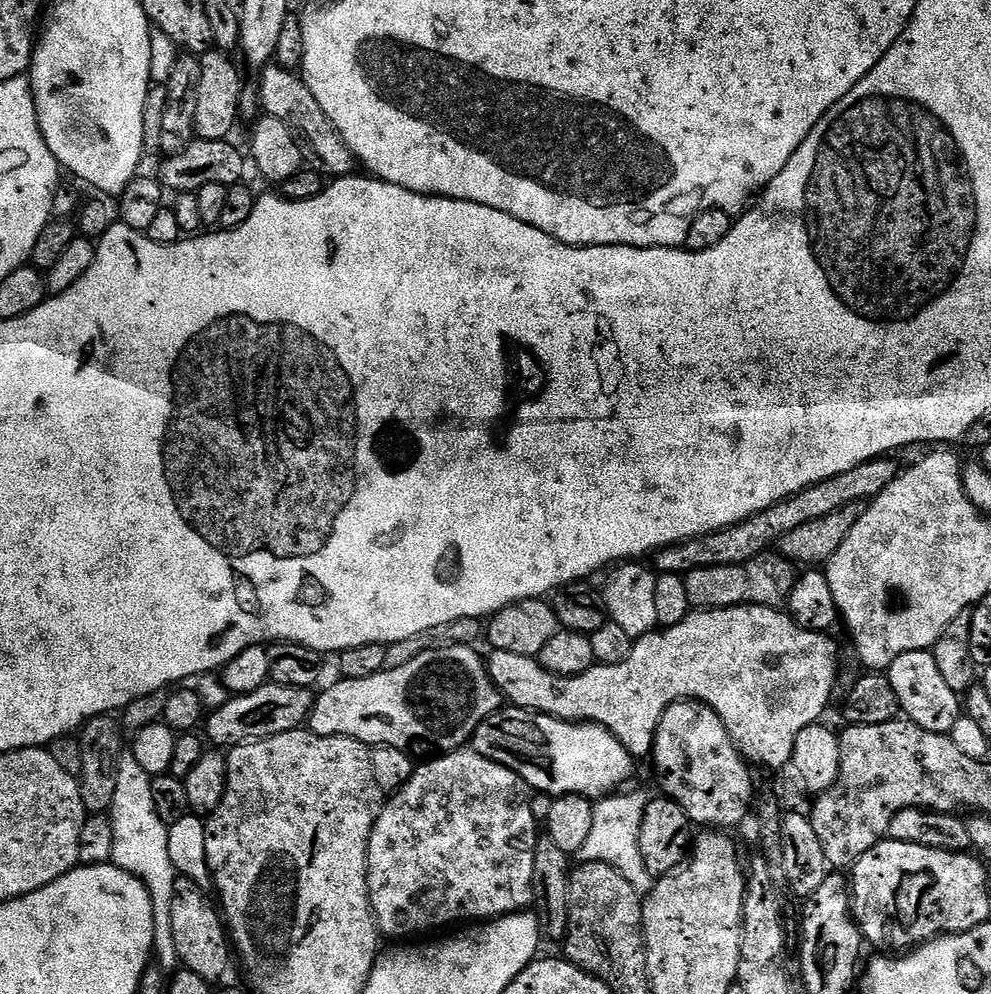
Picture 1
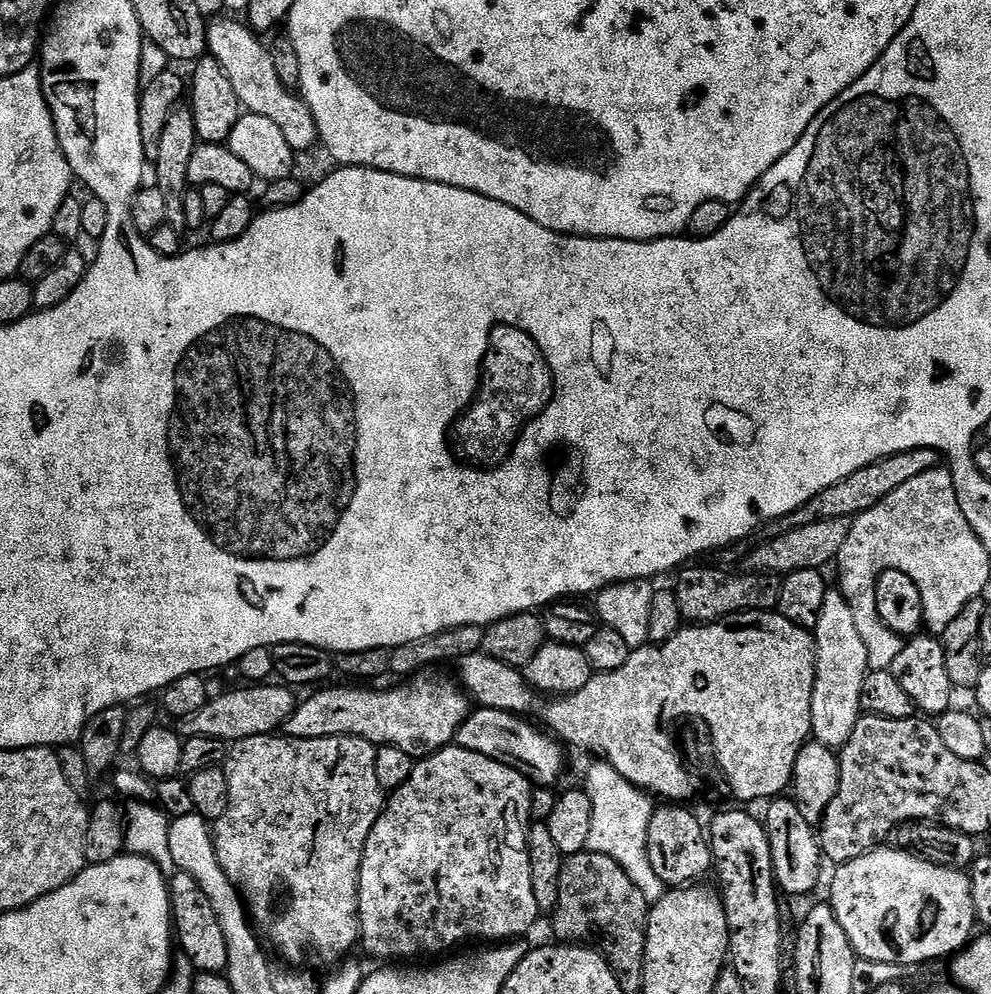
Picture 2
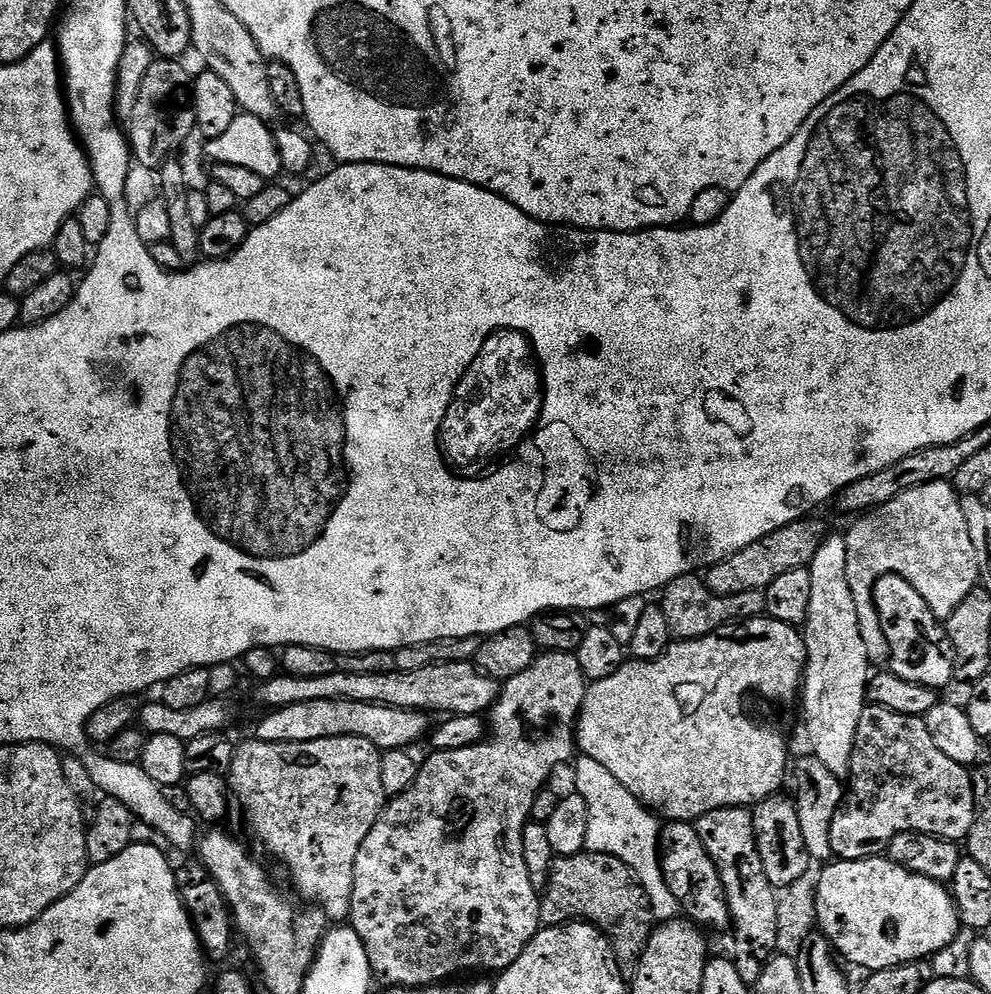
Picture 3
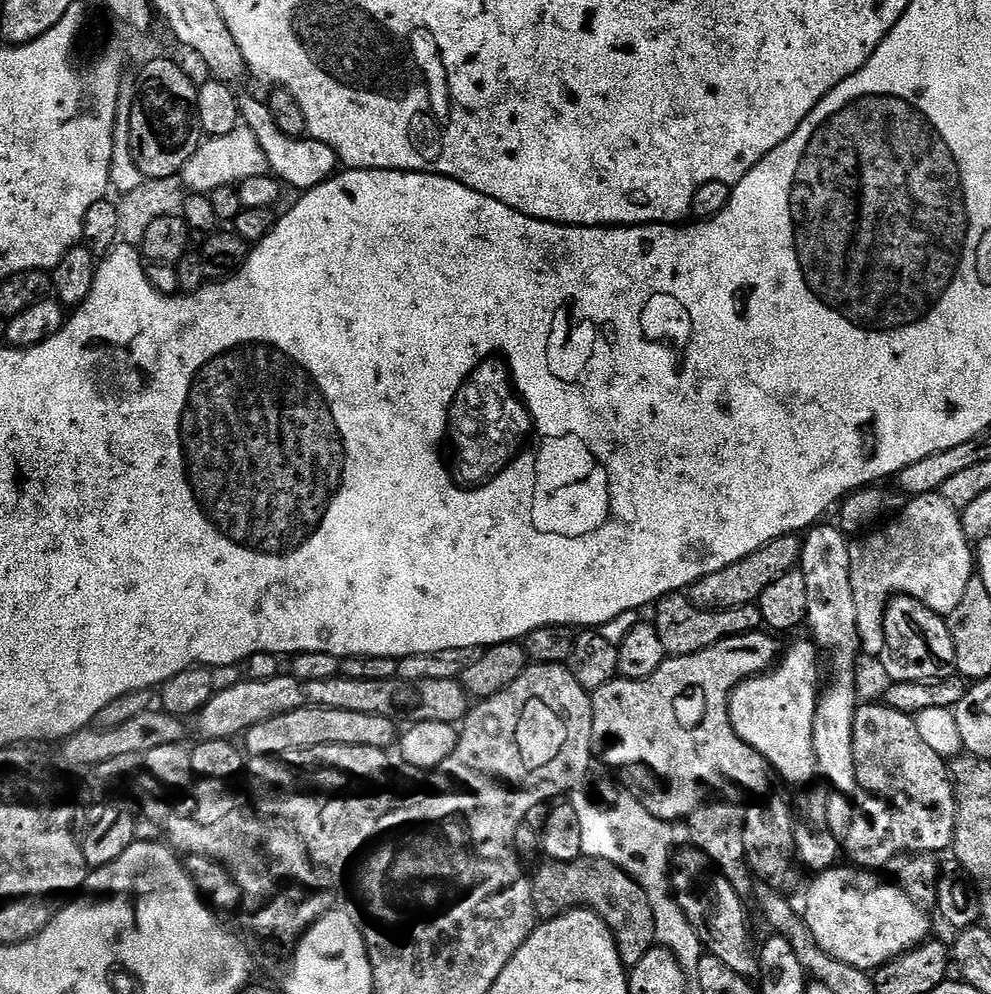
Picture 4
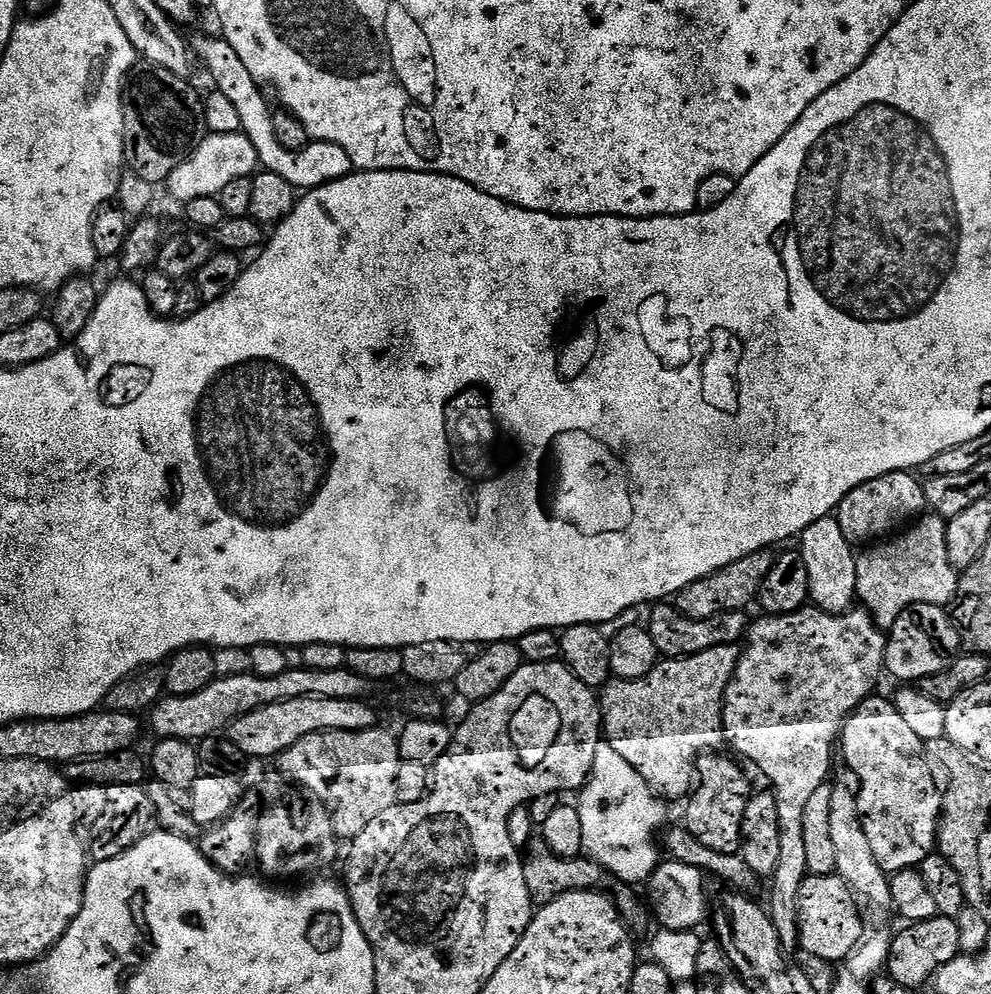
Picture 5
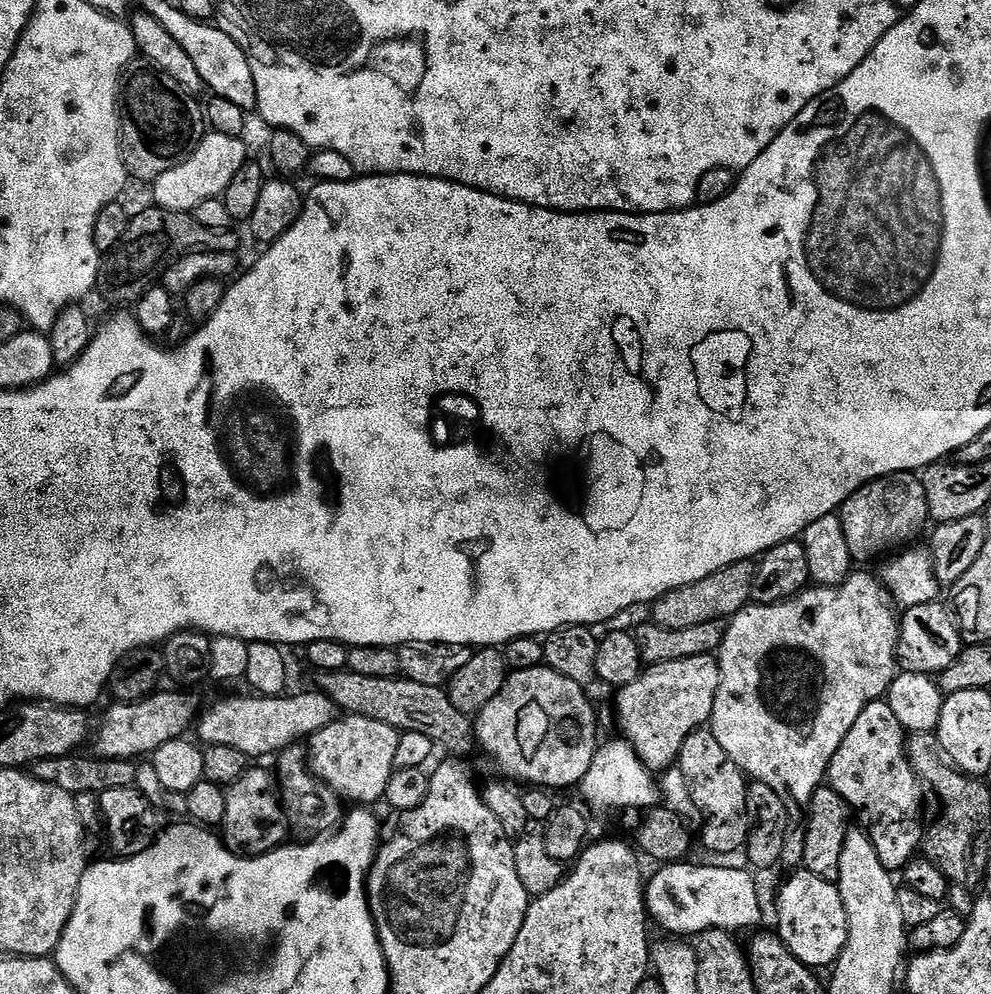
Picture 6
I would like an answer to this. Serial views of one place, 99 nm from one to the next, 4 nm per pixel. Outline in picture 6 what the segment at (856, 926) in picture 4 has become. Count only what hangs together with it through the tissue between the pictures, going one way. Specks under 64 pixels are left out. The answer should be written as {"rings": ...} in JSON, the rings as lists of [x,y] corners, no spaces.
{"rings":[[[796,870],[776,896],[776,924],[780,941],[813,970],[827,969],[842,954],[848,937],[846,906],[842,906],[839,887],[807,870]]]}

